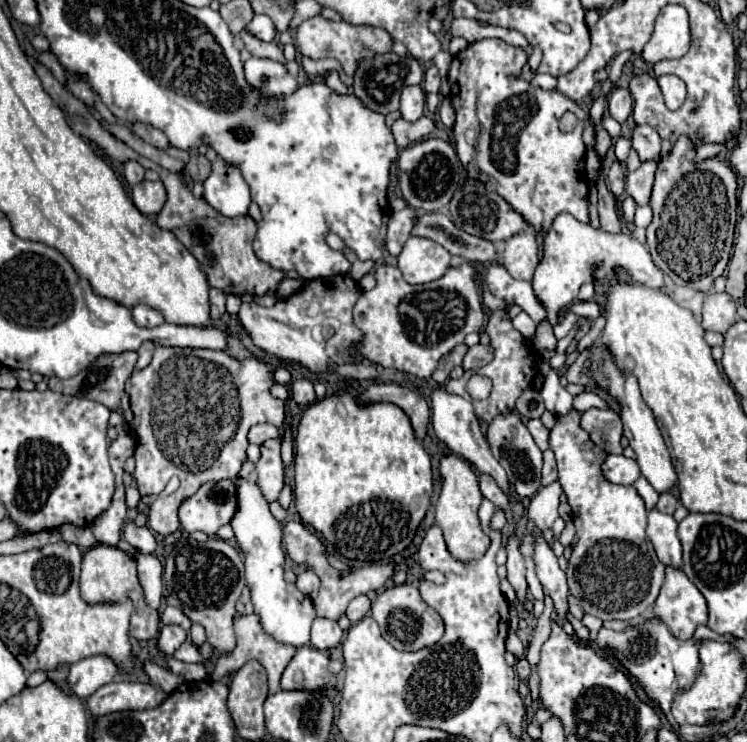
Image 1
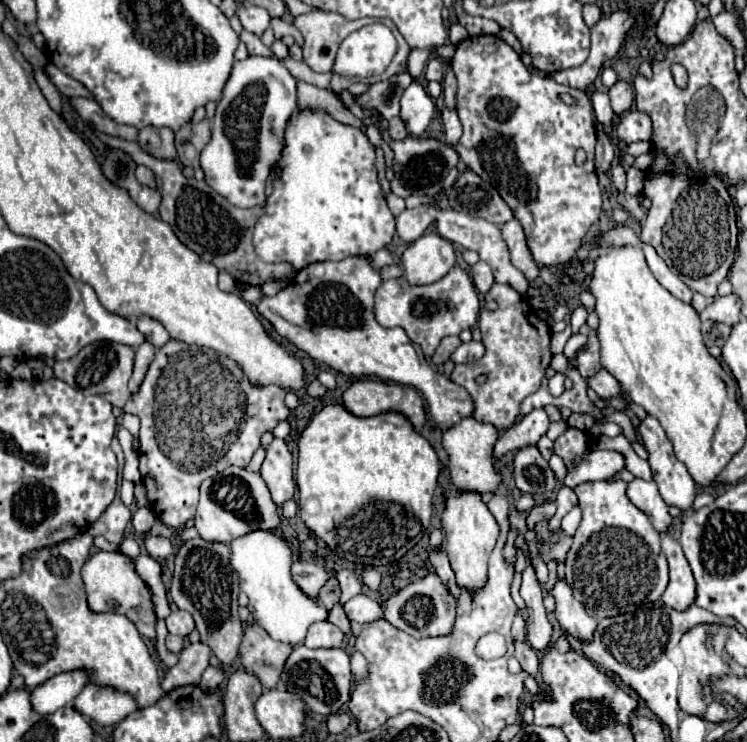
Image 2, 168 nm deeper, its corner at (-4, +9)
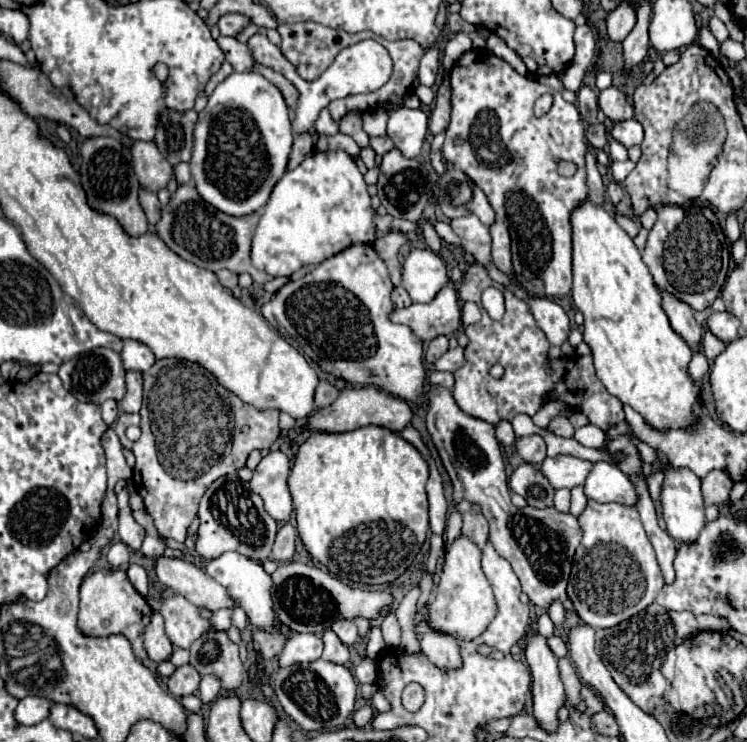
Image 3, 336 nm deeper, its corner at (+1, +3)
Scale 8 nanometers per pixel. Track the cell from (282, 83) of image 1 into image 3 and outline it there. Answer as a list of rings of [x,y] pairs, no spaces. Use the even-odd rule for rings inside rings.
[[[233,72],[215,88],[205,110],[199,112],[199,120],[195,126],[195,146],[189,166],[201,198],[231,216],[245,216],[261,210],[267,204],[273,186],[285,172],[291,142],[293,130],[289,120],[289,108],[281,90],[259,72]]]

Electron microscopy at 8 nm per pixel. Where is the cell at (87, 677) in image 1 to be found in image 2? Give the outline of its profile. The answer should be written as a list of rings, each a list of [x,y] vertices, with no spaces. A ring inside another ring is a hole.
[[[84,670],[64,672],[60,676],[54,676],[52,680],[46,680],[44,684],[30,690],[32,710],[38,714],[52,714],[58,708],[72,704],[72,700],[80,694],[86,682],[88,674]]]

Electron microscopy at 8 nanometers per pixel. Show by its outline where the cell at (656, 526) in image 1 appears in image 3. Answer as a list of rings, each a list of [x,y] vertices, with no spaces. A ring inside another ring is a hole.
[[[597,462],[593,466],[585,482],[585,494],[597,502],[617,502],[623,506],[637,506],[639,502],[631,478],[607,462]]]

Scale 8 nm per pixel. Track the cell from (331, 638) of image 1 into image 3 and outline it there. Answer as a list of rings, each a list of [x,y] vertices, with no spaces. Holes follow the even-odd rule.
[[[305,632],[305,634],[293,634],[291,640],[287,640],[281,656],[279,666],[291,666],[295,662],[313,662],[321,658],[323,654],[323,640],[317,634]]]

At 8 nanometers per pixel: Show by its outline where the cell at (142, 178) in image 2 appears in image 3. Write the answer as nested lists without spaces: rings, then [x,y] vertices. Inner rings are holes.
[[[141,188],[139,190],[139,202],[141,202],[141,208],[145,210],[145,214],[149,218],[149,224],[155,224],[159,220],[159,214],[161,214],[161,204],[157,200],[157,194],[147,190],[147,188]]]

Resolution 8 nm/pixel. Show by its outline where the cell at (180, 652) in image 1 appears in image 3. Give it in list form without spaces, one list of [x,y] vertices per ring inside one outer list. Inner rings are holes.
[[[153,614],[149,626],[145,628],[145,650],[147,650],[149,658],[155,662],[169,660],[169,656],[173,652],[171,640],[167,638],[167,634],[163,630],[163,616],[161,614]]]

